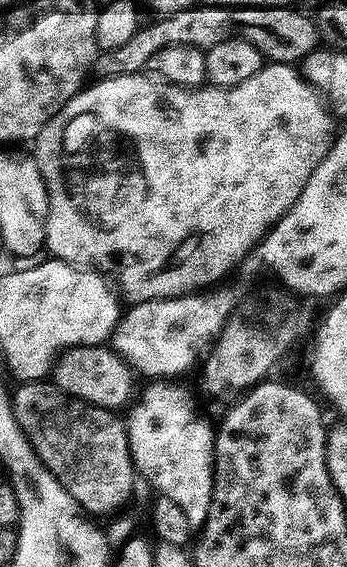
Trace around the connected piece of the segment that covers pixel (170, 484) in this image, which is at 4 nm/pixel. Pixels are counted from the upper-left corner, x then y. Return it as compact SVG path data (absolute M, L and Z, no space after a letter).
M152 380L147 384L140 402L131 403L132 411L126 414L128 427L128 446L132 450L132 465L137 475L144 478L157 491L157 495L174 500L182 512L186 512L189 527L203 527L208 519L208 509L212 506L212 471L216 464L216 430L214 422L206 415L200 414L196 407L196 398L188 394L184 386L179 386L176 380Z

